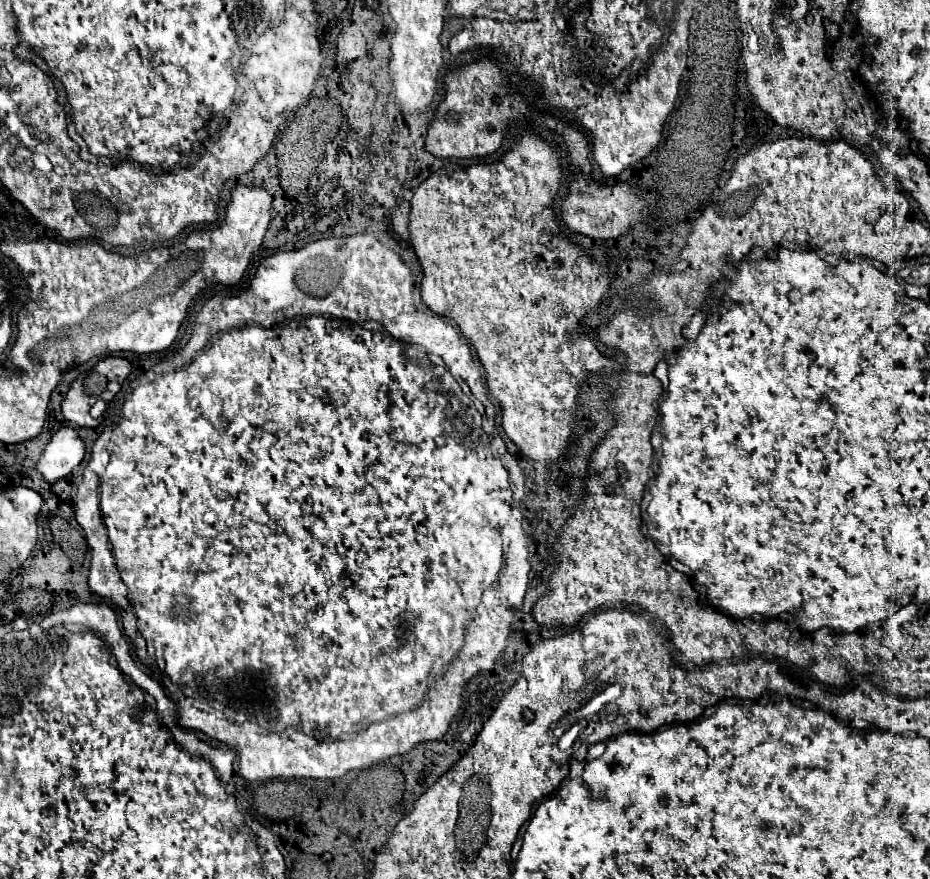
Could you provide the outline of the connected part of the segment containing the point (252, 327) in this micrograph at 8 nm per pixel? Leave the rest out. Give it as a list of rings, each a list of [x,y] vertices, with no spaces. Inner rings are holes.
[[[355,234],[355,236],[347,236],[347,238],[323,238],[323,240],[317,240],[317,242],[307,244],[307,246],[301,248],[301,250],[277,252],[277,254],[273,254],[273,256],[269,256],[269,258],[263,258],[261,264],[259,264],[259,270],[257,270],[255,278],[251,280],[251,286],[249,286],[249,290],[247,290],[245,294],[231,296],[231,298],[211,298],[211,300],[207,300],[207,302],[203,304],[203,308],[201,308],[201,312],[197,314],[197,320],[195,320],[193,336],[191,336],[186,346],[172,358],[163,360],[149,369],[156,374],[161,374],[161,376],[157,376],[157,378],[153,380],[154,375],[148,371],[144,371],[141,372],[136,379],[129,380],[128,385],[124,386],[123,384],[122,388],[126,388],[127,390],[132,390],[139,385],[143,386],[135,388],[135,390],[129,394],[129,398],[125,400],[125,404],[123,404],[123,416],[121,416],[121,422],[117,424],[117,428],[116,419],[118,419],[119,414],[109,419],[107,412],[105,417],[105,428],[92,448],[91,459],[83,471],[83,481],[77,487],[77,494],[73,500],[75,520],[77,520],[79,526],[83,528],[85,538],[87,538],[87,544],[89,544],[89,548],[91,548],[89,588],[91,588],[95,594],[113,600],[113,604],[117,606],[117,610],[119,610],[119,614],[121,614],[121,622],[123,622],[123,626],[125,626],[125,634],[131,638],[133,644],[137,642],[137,636],[140,635],[145,638],[147,652],[145,652],[143,644],[141,644],[141,648],[139,648],[139,644],[135,644],[135,646],[137,646],[137,652],[141,654],[141,650],[143,650],[143,654],[145,654],[145,656],[139,656],[139,658],[141,658],[143,662],[155,658],[155,662],[159,664],[159,668],[161,668],[163,672],[167,672],[167,676],[171,678],[171,682],[173,682],[177,688],[185,688],[185,696],[193,696],[193,699],[184,697],[179,701],[179,726],[189,728],[189,730],[205,732],[211,740],[217,740],[217,742],[221,742],[221,744],[233,748],[233,750],[239,754],[239,774],[241,774],[245,780],[249,780],[249,782],[255,782],[255,780],[271,780],[271,778],[317,778],[317,780],[341,778],[341,776],[345,776],[349,770],[367,768],[367,766],[371,766],[371,764],[375,764],[375,762],[379,762],[379,760],[383,760],[383,758],[389,758],[389,756],[395,756],[395,754],[405,754],[407,750],[411,750],[411,748],[413,748],[415,744],[419,744],[419,742],[441,738],[441,736],[447,732],[451,718],[453,718],[453,716],[457,714],[457,710],[459,710],[459,696],[463,693],[463,684],[465,684],[473,674],[477,674],[479,670],[491,670],[495,658],[497,658],[499,652],[506,647],[508,637],[511,633],[511,623],[514,618],[514,613],[517,609],[521,608],[523,596],[525,596],[525,592],[527,592],[527,582],[529,582],[529,576],[527,576],[527,574],[529,574],[531,570],[528,546],[531,540],[522,527],[523,515],[521,500],[523,496],[525,496],[525,476],[521,468],[517,466],[515,457],[507,450],[505,454],[496,454],[496,456],[493,456],[493,452],[491,452],[491,448],[489,448],[489,436],[491,436],[491,440],[499,438],[497,432],[495,432],[495,404],[493,404],[493,400],[489,400],[489,392],[487,392],[487,388],[485,388],[485,384],[483,384],[481,370],[473,364],[473,356],[471,356],[469,346],[465,344],[465,340],[455,332],[455,328],[453,328],[447,320],[443,320],[441,316],[437,316],[437,314],[433,314],[433,312],[419,312],[419,310],[413,306],[411,292],[413,292],[411,270],[401,262],[401,258],[399,258],[393,250],[389,250],[387,246],[383,246],[383,244],[381,244],[375,236],[371,236],[371,234]],[[455,380],[459,384],[461,384],[461,380],[463,380],[463,382],[471,388],[473,396],[475,396],[477,400],[483,402],[483,406],[485,406],[485,432],[487,432],[489,436],[485,436],[485,432],[483,432],[481,414],[477,412],[473,400],[467,398],[467,396],[463,394],[461,386],[459,386]],[[437,420],[441,420],[443,438],[433,440],[433,432],[437,432],[437,424],[439,424]],[[475,606],[477,606],[477,608],[473,620],[471,620],[472,624],[467,629],[467,634],[465,634],[465,628],[467,628],[467,624],[469,624],[467,618],[469,618],[469,614],[475,610]]]

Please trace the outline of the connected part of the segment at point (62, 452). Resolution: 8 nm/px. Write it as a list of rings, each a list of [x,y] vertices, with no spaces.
[[[61,428],[45,446],[35,464],[35,470],[45,478],[45,482],[53,484],[71,474],[73,468],[77,468],[83,460],[83,454],[85,444],[77,436],[77,432],[73,428]]]

